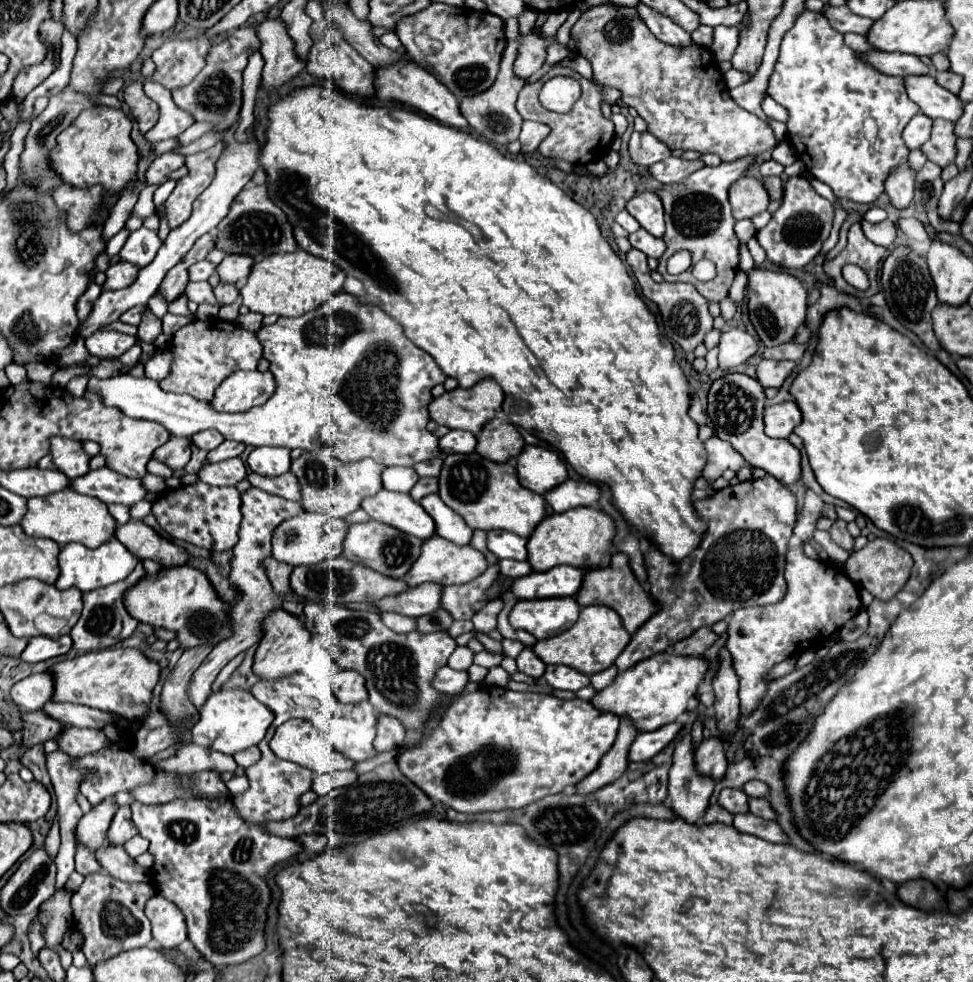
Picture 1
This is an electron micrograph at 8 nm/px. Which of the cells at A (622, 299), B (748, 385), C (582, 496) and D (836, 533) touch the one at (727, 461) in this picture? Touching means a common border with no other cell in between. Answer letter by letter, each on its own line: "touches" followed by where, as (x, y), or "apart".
A: touches (705, 459)
B: touches (732, 447)
C: apart
D: apart

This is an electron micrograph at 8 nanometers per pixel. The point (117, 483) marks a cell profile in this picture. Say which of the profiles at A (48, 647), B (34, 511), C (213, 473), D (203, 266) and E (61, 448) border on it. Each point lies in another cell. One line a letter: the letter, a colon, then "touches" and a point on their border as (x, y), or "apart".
A: apart
B: touches (88, 494)
C: apart
D: apart
E: touches (81, 476)

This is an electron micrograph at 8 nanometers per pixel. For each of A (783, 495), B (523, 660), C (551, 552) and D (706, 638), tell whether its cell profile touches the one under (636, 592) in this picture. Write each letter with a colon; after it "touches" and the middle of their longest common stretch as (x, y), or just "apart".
A: touches (656, 604)
B: apart
C: touches (601, 567)
D: apart

